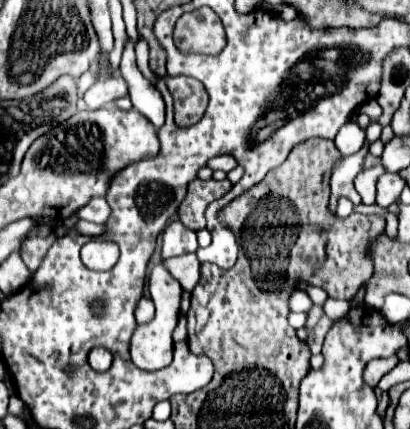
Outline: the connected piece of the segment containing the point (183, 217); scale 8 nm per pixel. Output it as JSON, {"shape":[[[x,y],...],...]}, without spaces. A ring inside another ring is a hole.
{"shape":[[[192,180],[188,184],[186,198],[182,200],[178,208],[180,222],[186,222],[190,228],[204,228],[206,218],[204,212],[210,202],[222,198],[226,192],[230,192],[232,182],[226,180]]]}

